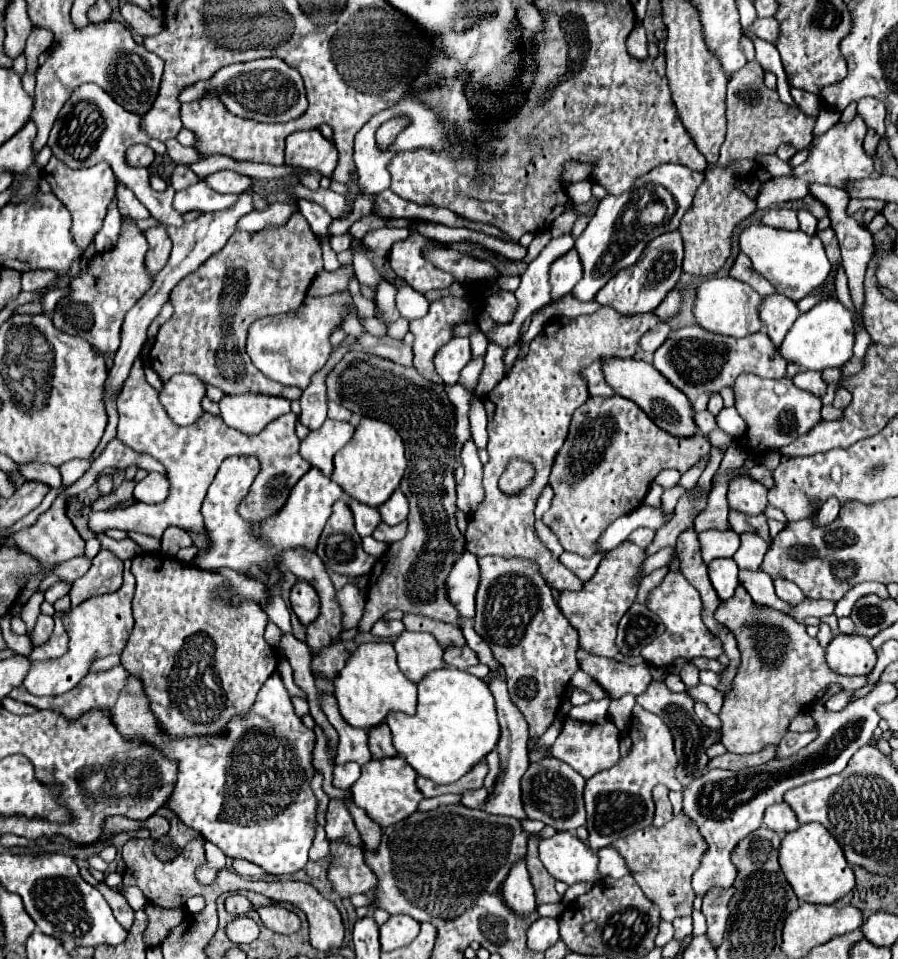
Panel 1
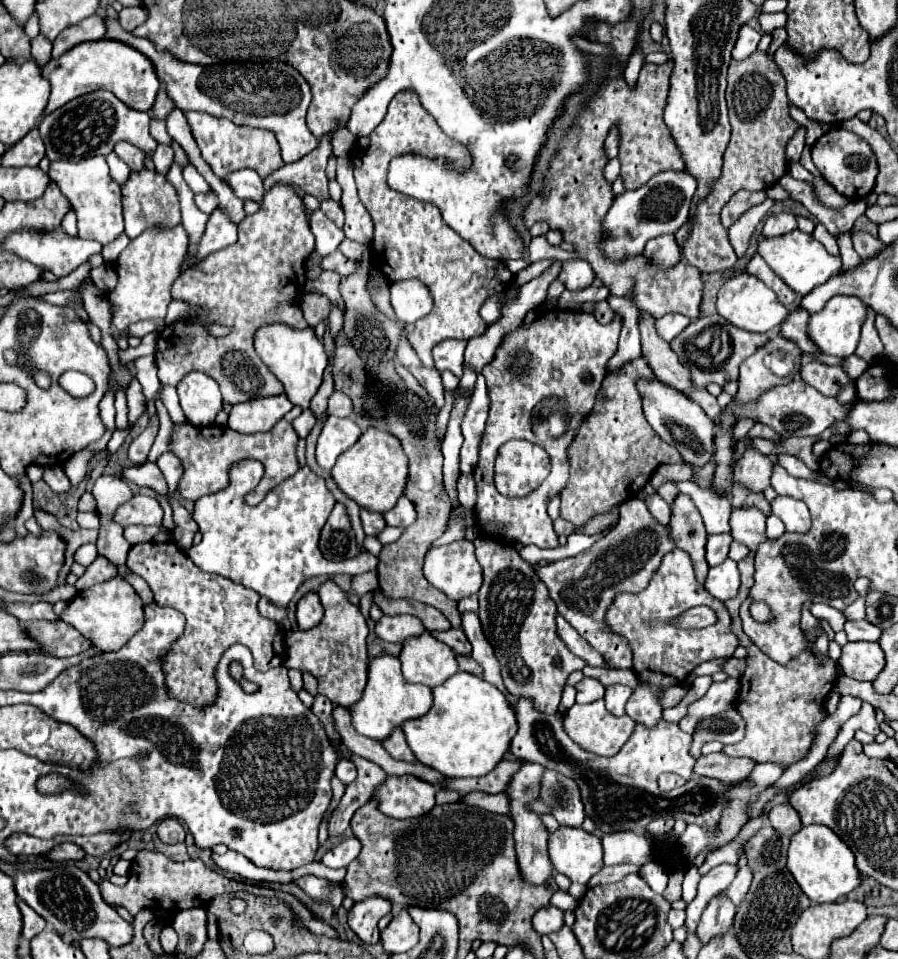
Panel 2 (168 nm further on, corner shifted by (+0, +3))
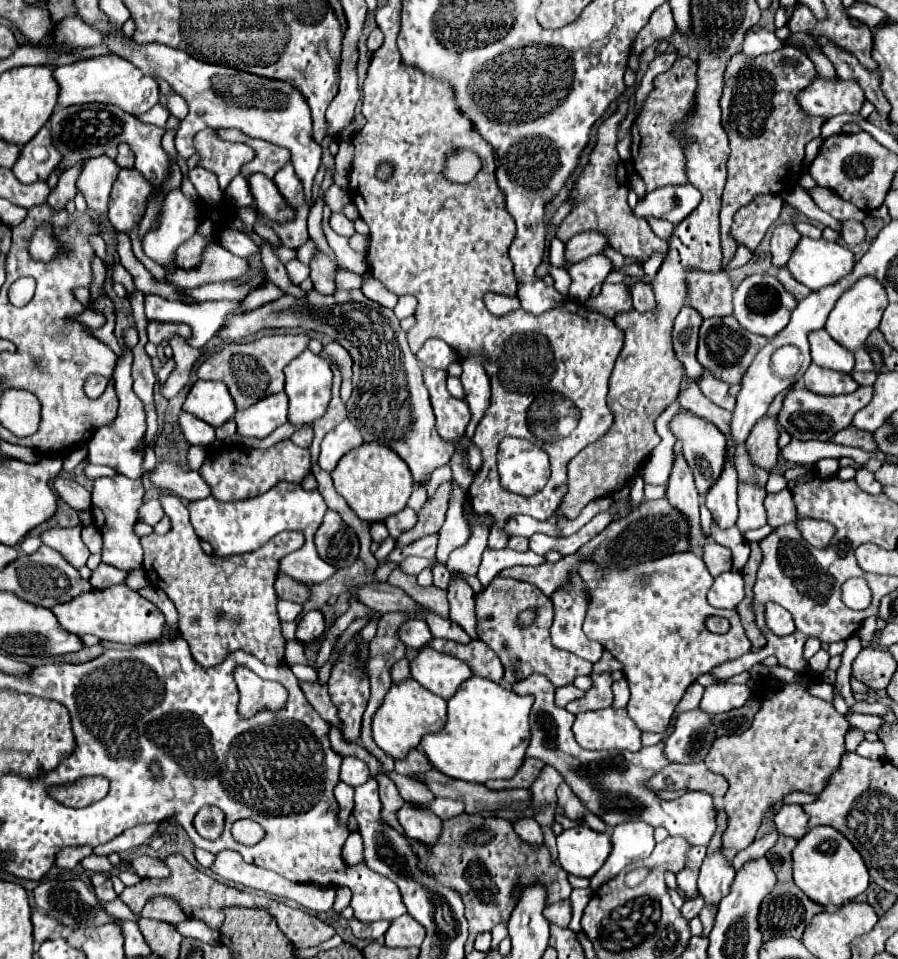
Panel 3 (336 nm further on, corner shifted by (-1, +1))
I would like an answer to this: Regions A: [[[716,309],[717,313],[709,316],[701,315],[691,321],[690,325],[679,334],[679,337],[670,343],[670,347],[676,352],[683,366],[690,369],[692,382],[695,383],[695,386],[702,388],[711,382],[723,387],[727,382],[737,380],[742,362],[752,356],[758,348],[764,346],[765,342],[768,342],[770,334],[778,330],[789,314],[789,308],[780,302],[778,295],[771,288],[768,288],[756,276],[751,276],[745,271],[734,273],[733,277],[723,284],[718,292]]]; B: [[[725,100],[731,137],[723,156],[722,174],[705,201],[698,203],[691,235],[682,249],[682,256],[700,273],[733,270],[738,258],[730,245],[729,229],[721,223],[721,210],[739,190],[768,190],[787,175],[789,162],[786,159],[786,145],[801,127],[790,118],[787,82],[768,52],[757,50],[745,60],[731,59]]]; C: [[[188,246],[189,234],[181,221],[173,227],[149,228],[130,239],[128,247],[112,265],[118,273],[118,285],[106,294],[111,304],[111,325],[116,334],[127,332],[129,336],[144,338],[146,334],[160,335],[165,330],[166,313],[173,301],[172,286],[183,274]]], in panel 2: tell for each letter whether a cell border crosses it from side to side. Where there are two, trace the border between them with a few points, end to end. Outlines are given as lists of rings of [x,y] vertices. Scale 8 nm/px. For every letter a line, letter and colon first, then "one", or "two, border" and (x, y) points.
A: two, border (716, 313), (719, 313), (742, 329), (754, 332), (767, 332), (769, 334)
B: one
C: two, border (127, 332), (127, 329), (133, 323), (140, 320), (155, 320), (157, 322), (157, 332)

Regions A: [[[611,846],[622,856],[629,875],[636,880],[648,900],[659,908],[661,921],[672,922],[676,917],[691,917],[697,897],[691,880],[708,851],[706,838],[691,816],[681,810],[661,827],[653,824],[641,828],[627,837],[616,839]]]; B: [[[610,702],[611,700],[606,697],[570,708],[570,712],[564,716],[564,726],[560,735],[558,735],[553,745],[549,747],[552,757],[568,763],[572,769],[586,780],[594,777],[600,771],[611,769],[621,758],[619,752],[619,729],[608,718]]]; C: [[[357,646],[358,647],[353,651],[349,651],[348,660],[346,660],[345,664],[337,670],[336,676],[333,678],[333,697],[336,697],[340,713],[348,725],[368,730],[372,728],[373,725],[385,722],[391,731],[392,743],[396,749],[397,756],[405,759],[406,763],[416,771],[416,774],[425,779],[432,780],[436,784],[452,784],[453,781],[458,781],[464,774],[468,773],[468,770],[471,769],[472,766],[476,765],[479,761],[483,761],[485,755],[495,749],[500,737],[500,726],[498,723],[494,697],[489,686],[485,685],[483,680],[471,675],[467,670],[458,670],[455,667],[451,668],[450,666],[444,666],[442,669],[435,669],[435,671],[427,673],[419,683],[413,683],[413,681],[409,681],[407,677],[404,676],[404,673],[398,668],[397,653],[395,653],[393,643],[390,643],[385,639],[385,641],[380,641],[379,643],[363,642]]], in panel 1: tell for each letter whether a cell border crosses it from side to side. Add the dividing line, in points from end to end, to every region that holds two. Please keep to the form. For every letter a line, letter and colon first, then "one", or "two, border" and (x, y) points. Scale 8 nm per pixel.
A: one
B: one
C: two, border (417, 683), (414, 711), (410, 714), (400, 710), (391, 710), (385, 715), (385, 721)

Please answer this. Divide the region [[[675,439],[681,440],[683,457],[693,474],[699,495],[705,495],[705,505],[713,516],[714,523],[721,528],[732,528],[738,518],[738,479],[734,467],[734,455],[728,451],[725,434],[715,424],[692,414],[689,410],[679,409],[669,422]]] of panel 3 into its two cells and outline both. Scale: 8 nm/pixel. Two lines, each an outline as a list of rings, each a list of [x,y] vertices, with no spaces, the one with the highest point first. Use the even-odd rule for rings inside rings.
[[[679,409],[669,422],[669,428],[675,439],[681,440],[683,457],[693,474],[699,495],[706,495],[713,483],[722,474],[725,455],[728,452],[725,434],[715,424],[692,414],[689,410]]]
[[[727,452],[725,465],[718,480],[713,483],[706,493],[705,505],[713,516],[714,523],[721,528],[732,528],[738,518],[738,479],[737,469],[734,467],[734,455]]]

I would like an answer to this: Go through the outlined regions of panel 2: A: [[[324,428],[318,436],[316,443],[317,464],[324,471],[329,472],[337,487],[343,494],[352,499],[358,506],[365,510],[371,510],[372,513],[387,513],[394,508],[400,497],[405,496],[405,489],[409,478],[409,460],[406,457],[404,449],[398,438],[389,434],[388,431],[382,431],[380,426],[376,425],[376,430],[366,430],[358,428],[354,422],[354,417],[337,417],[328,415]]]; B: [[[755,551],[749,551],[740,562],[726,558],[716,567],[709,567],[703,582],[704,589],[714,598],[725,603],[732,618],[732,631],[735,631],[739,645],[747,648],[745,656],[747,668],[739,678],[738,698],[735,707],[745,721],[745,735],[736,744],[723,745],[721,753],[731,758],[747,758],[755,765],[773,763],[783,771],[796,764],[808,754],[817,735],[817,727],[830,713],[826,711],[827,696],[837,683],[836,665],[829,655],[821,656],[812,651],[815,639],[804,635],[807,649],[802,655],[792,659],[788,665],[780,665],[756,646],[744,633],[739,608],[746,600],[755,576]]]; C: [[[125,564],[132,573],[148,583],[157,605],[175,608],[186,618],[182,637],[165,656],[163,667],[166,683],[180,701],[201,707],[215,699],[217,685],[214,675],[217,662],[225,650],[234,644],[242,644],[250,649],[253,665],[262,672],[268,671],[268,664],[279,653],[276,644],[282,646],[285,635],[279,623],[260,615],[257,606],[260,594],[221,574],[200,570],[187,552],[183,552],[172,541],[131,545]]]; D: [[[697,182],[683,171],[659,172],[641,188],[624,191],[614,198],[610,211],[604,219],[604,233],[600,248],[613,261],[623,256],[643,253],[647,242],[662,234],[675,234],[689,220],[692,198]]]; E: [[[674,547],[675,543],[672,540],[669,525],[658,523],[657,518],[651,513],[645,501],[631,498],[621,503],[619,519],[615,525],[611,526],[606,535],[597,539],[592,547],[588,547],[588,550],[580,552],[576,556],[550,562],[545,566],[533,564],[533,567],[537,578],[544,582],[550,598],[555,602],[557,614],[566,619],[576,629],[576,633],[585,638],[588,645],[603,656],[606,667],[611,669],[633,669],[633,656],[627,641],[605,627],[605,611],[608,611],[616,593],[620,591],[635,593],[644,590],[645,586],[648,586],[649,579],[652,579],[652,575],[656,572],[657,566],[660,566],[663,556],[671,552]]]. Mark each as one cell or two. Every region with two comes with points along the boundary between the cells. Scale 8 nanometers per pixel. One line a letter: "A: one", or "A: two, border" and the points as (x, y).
A: two, border (362, 429), (357, 440), (337, 458), (329, 471)
B: two, border (737, 562), (740, 585), (737, 594), (724, 602)
C: one
D: one
E: one

